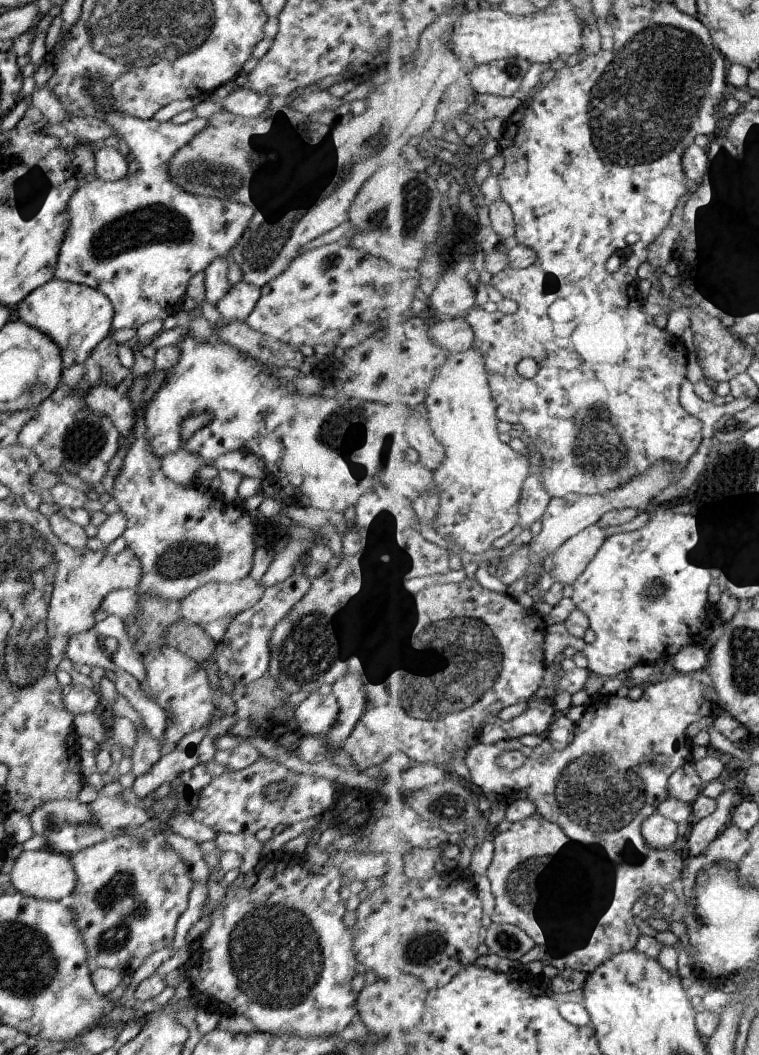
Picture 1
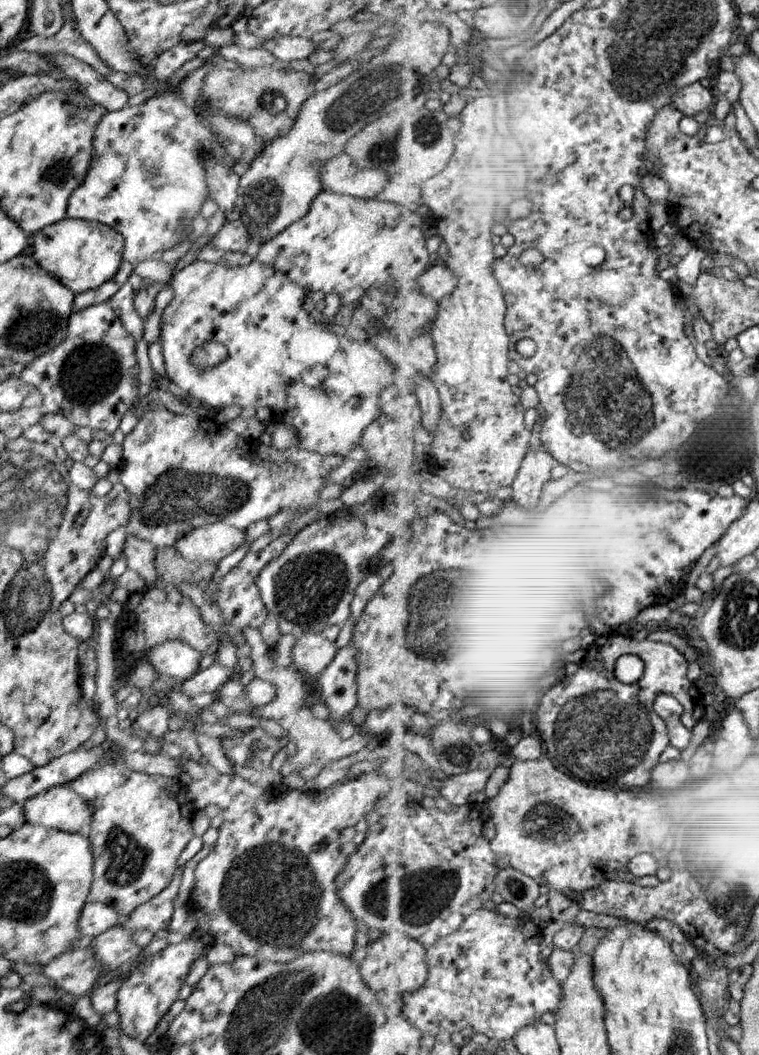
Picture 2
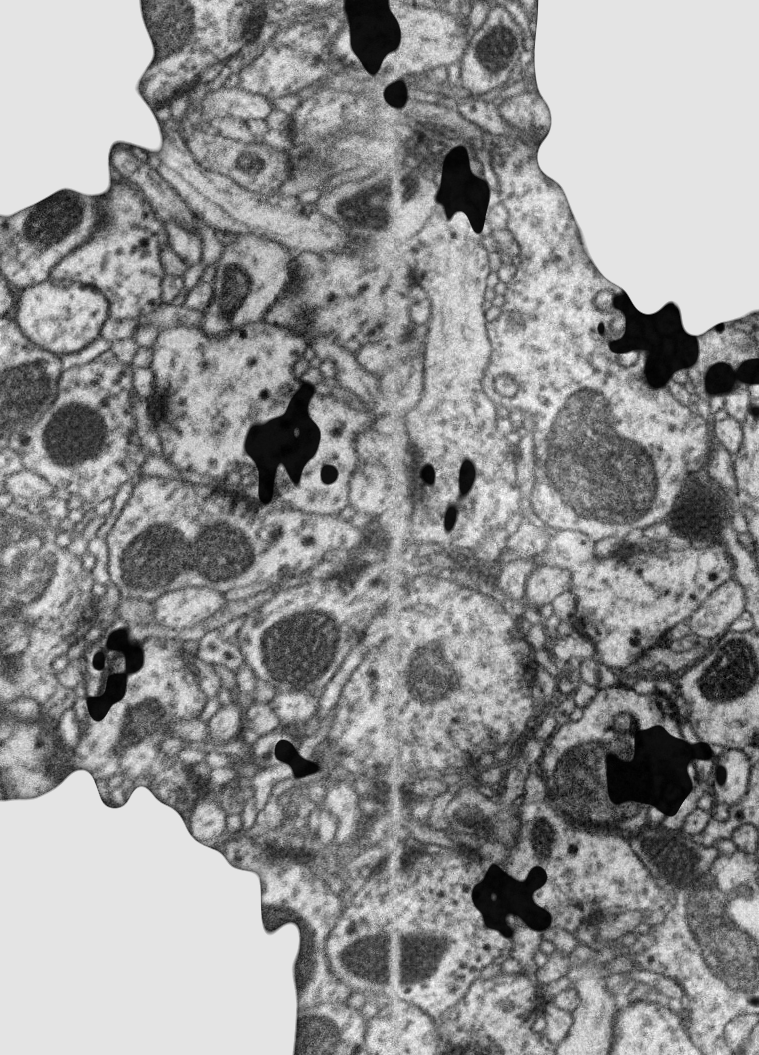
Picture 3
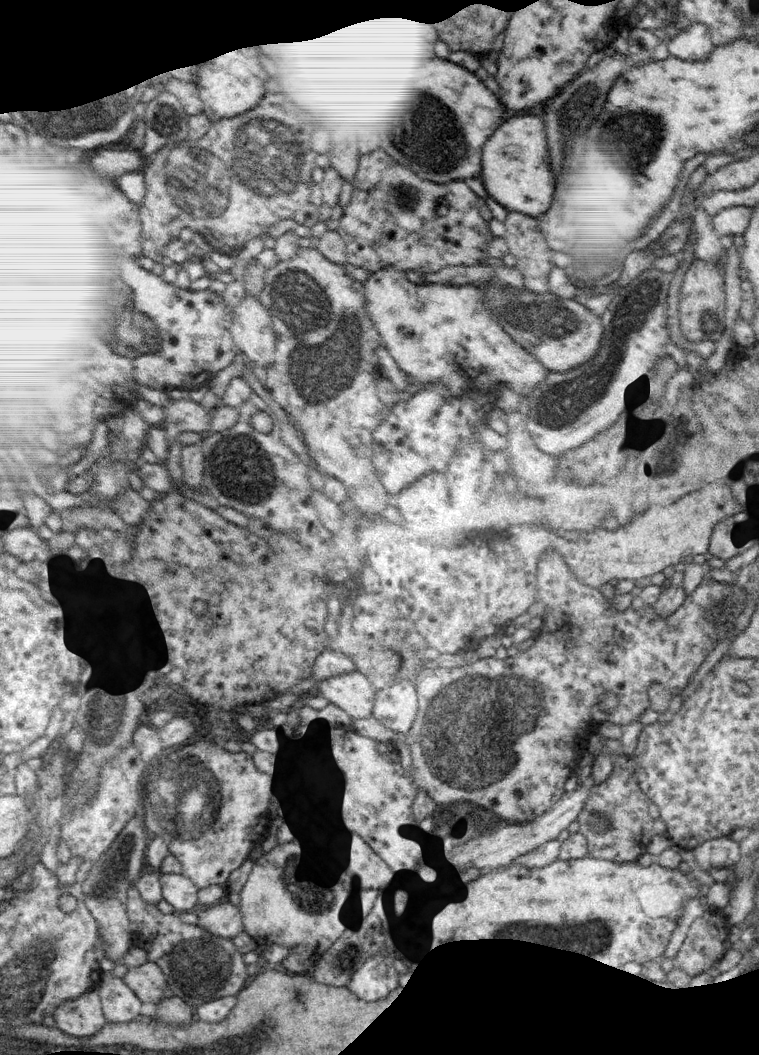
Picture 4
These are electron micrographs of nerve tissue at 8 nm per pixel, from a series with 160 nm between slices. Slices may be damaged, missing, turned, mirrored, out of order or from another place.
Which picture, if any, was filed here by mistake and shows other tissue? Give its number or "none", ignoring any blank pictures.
none

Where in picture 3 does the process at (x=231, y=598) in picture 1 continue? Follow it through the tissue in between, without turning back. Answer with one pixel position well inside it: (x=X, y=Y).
(x=188, y=606)

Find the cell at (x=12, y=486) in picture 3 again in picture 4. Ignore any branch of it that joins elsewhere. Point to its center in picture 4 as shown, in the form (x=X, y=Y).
(x=343, y=154)

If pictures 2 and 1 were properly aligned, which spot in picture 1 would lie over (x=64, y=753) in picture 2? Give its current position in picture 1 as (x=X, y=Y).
(x=62, y=816)

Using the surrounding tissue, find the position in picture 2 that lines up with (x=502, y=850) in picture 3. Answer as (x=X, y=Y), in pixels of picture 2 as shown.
(x=503, y=794)

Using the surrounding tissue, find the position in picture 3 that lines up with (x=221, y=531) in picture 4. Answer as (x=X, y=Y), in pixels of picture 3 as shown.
(x=350, y=683)

